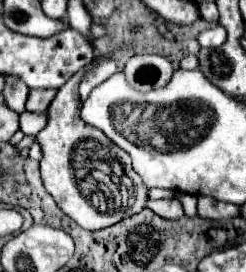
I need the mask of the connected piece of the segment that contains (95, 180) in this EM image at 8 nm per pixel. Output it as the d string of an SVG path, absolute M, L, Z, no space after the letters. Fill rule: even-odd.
M89 66L79 70L67 84L63 84L63 88L57 90L57 96L51 102L49 110L47 110L47 124L37 134L37 142L39 142L41 152L43 152L43 158L41 158L41 180L43 180L45 188L47 188L47 192L55 198L59 208L69 218L73 218L81 228L85 228L85 230L101 230L101 228L109 228L109 226L121 222L127 216L137 214L147 202L147 186L141 182L141 178L131 168L131 158L121 148L115 148L115 144L111 148L111 140L103 132L99 132L97 128L91 128L89 124L85 124L79 118L81 100L79 100L79 90L77 88L79 88L81 76L85 74L87 68Z

